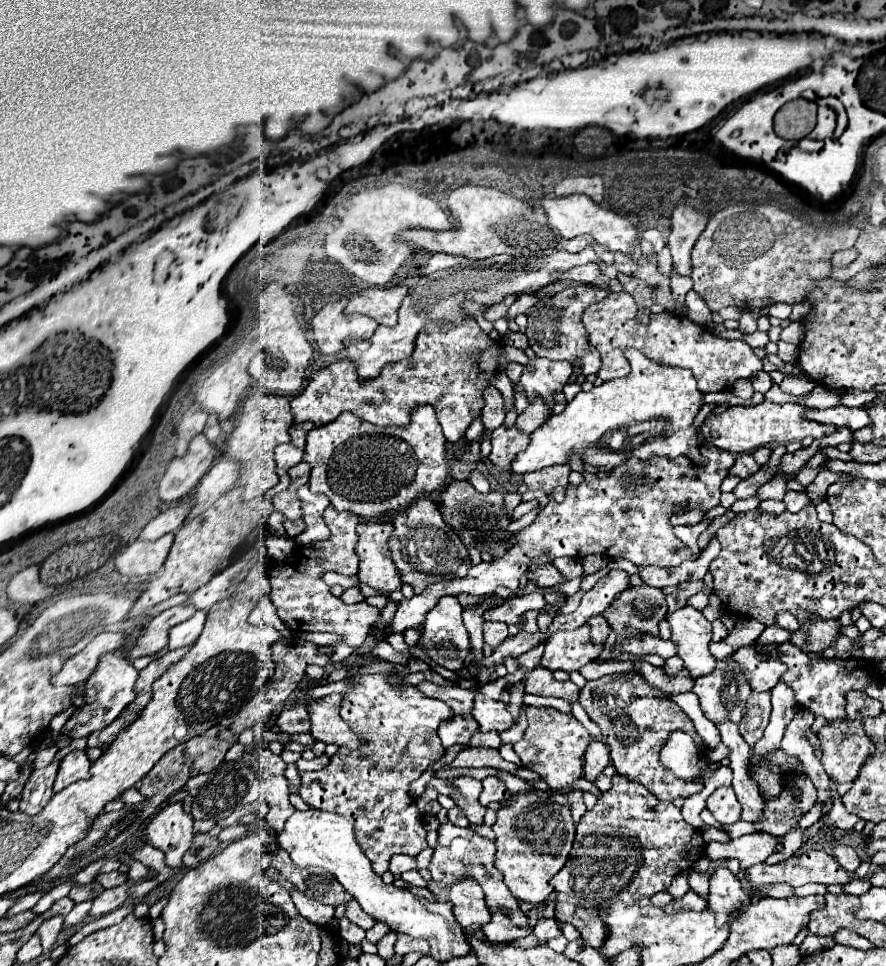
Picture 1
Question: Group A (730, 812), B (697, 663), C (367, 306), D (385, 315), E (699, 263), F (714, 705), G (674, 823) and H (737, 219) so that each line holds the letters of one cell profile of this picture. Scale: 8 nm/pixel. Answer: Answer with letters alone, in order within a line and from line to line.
A
B
C D
E H
F
G

